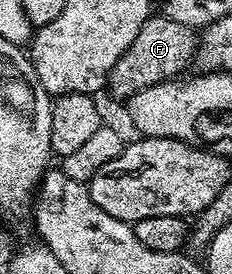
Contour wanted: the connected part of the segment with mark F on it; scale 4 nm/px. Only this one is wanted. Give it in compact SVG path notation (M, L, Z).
M152 16L136 32L132 44L116 60L108 79L108 91L114 98L128 100L133 94L139 94L144 88L155 86L158 82L173 79L177 70L182 69L186 61L196 54L196 38L191 27L176 24L176 20L168 20L161 16Z

